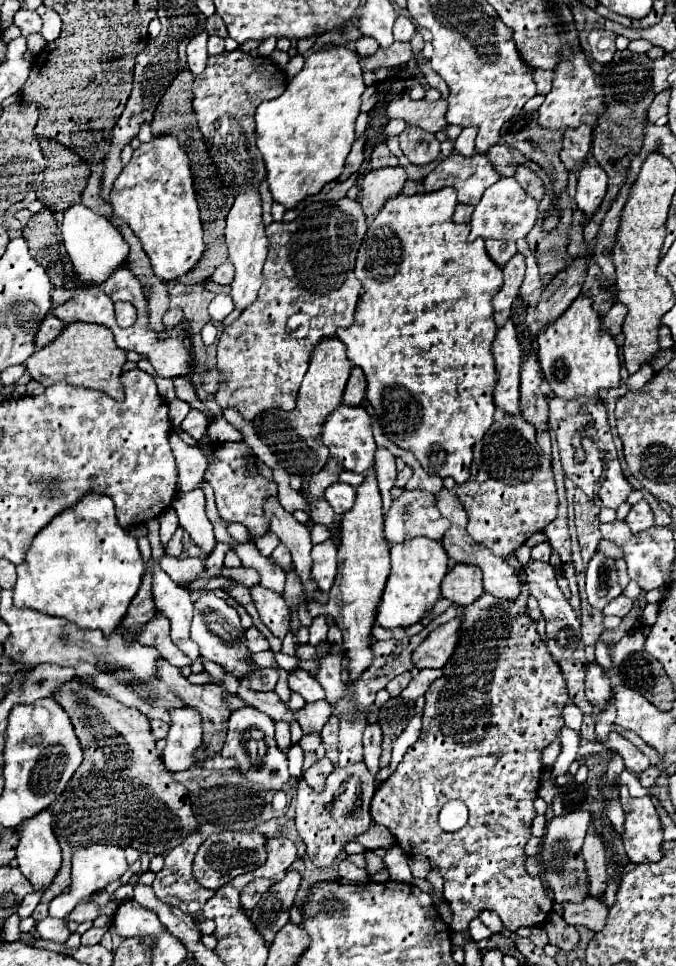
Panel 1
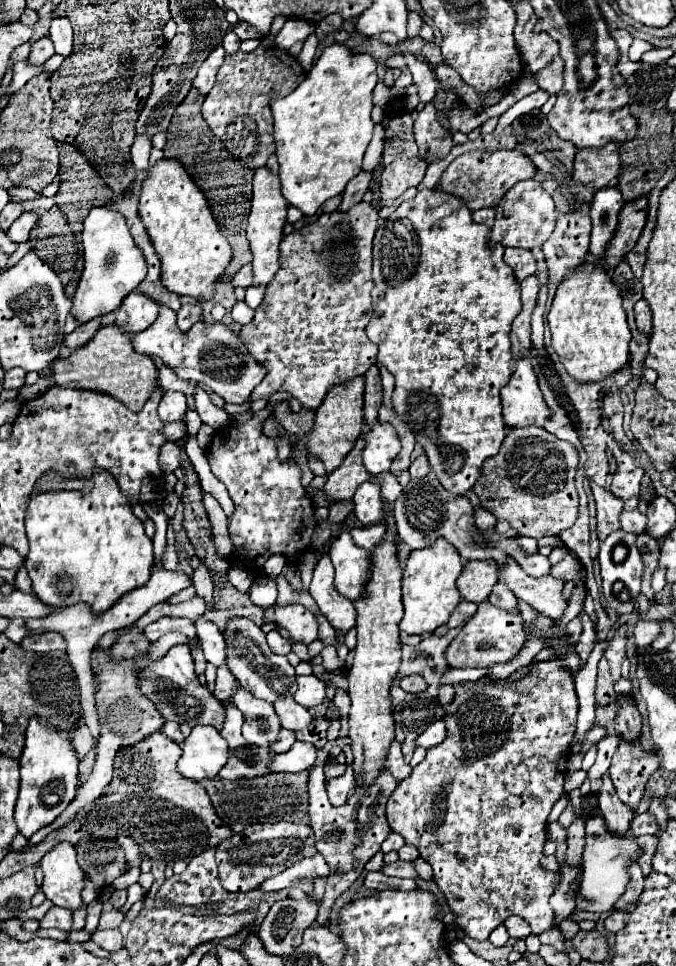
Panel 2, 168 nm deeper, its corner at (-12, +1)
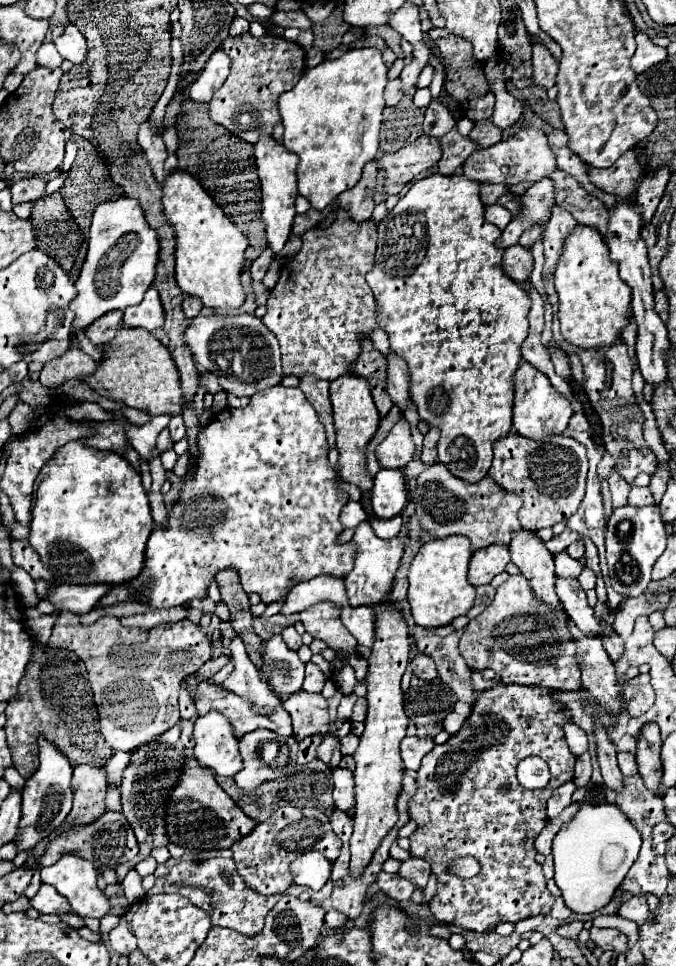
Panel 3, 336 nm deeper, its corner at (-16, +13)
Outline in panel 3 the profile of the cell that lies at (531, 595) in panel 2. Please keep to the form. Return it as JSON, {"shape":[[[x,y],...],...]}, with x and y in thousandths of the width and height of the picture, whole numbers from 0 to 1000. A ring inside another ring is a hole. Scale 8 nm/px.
{"shape":[[[822,599],[822,614],[837,630],[837,635],[852,643],[852,649],[864,657],[888,659],[891,647],[888,641],[879,637],[879,630],[867,622],[867,612],[858,608],[852,599]]]}

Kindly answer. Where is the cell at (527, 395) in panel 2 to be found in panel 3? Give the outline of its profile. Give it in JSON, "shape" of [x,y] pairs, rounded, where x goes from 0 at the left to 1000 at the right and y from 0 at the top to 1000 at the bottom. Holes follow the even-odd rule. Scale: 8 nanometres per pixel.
{"shape":[[[778,374],[760,388],[763,411],[760,411],[760,446],[781,454],[802,454],[814,450],[831,450],[846,432],[846,419],[840,413],[831,413],[814,399],[811,390]]]}

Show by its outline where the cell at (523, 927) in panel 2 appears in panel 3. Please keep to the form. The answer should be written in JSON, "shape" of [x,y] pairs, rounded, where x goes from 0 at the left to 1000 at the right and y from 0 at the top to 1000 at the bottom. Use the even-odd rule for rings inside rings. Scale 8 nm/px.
{"shape":[[[794,947],[784,949],[784,951],[775,951],[775,953],[763,955],[763,964],[769,964],[769,966],[775,966],[775,964],[790,964],[793,958],[799,958],[799,955],[805,953],[805,950],[803,947]]]}

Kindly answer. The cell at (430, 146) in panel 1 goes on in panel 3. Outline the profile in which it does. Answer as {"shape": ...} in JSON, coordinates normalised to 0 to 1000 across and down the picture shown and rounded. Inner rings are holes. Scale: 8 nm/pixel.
{"shape":[[[639,105],[633,109],[630,119],[627,119],[627,138],[630,140],[639,140],[639,142],[648,142],[651,144],[672,129],[675,129],[672,121],[666,119],[666,115],[651,105]]]}

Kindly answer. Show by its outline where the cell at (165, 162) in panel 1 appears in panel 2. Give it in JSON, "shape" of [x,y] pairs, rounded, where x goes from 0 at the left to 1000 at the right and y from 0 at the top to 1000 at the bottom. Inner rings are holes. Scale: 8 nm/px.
{"shape":[[[243,163],[219,175],[219,183],[210,187],[210,196],[207,196],[204,223],[207,223],[213,235],[222,243],[222,249],[237,266],[243,297],[260,305],[281,305],[293,312],[311,310],[314,301],[317,301],[317,291],[334,281],[334,276],[343,268],[343,260],[340,260],[334,245],[325,241],[325,237],[311,220],[305,204],[290,194],[290,189],[281,185],[281,181],[275,179],[272,171],[263,165]]]}

